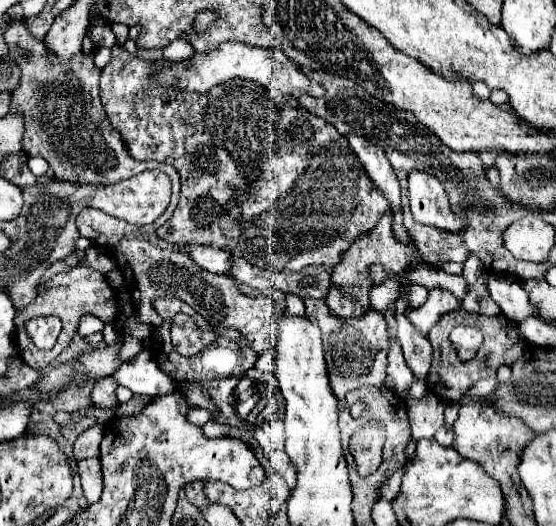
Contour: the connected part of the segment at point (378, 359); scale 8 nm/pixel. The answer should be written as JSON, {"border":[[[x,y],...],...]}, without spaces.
{"border":[[[306,299],[304,303],[306,303],[306,319],[318,325],[322,331],[330,383],[338,401],[344,403],[346,393],[358,385],[364,383],[382,385],[386,379],[386,357],[390,349],[388,325],[384,315],[372,309],[360,319],[340,319],[330,315],[330,309],[324,299]]]}

